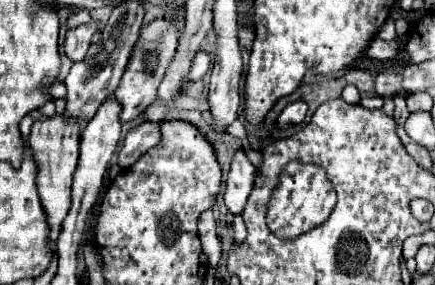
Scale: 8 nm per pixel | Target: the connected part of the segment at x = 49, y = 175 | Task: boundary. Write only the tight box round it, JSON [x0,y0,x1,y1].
[27,116,79,248]

